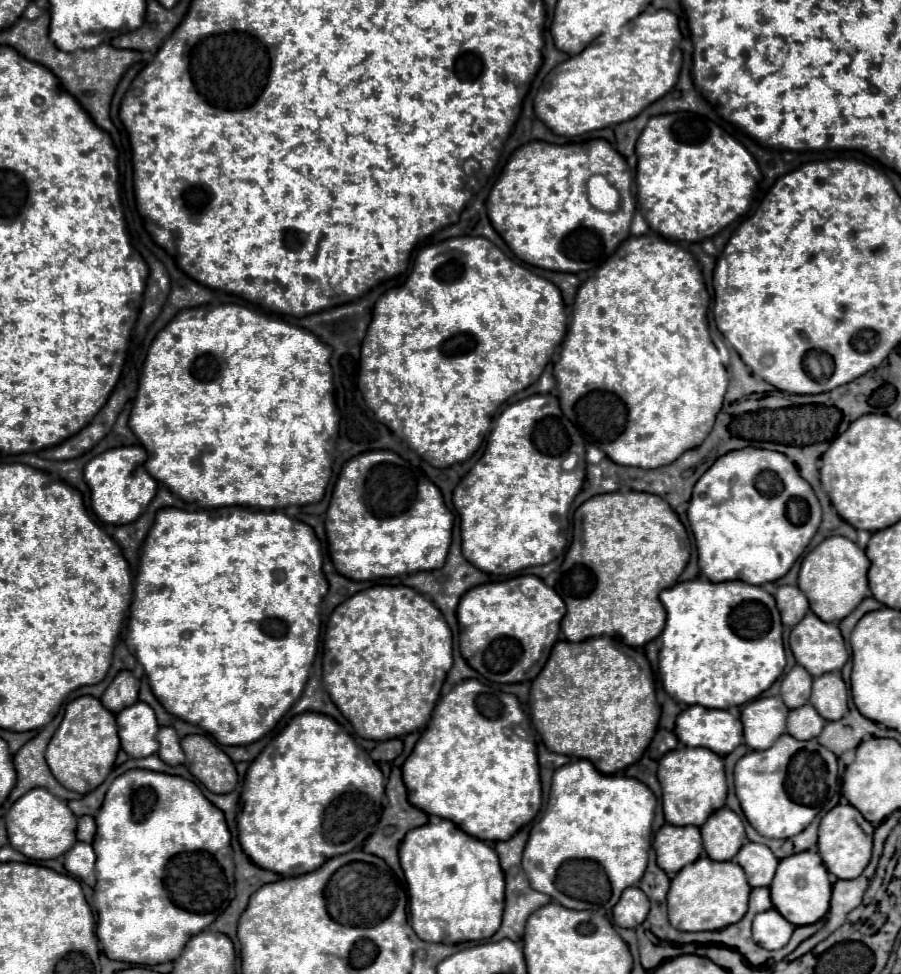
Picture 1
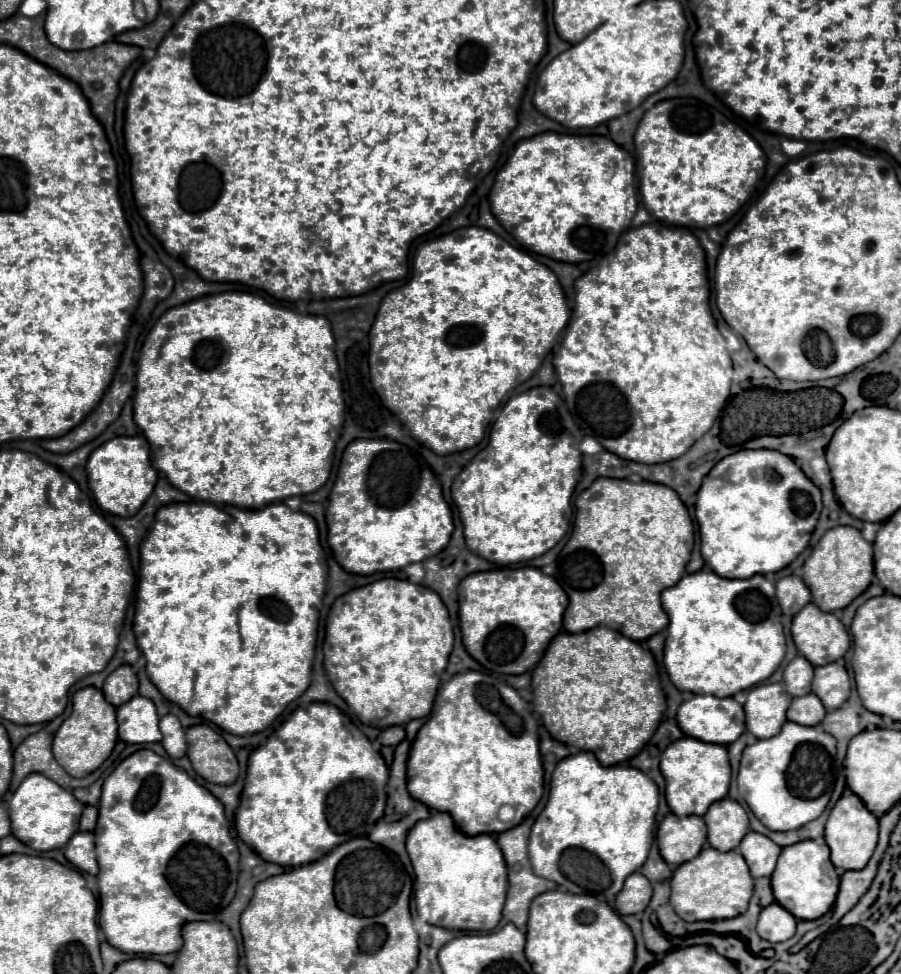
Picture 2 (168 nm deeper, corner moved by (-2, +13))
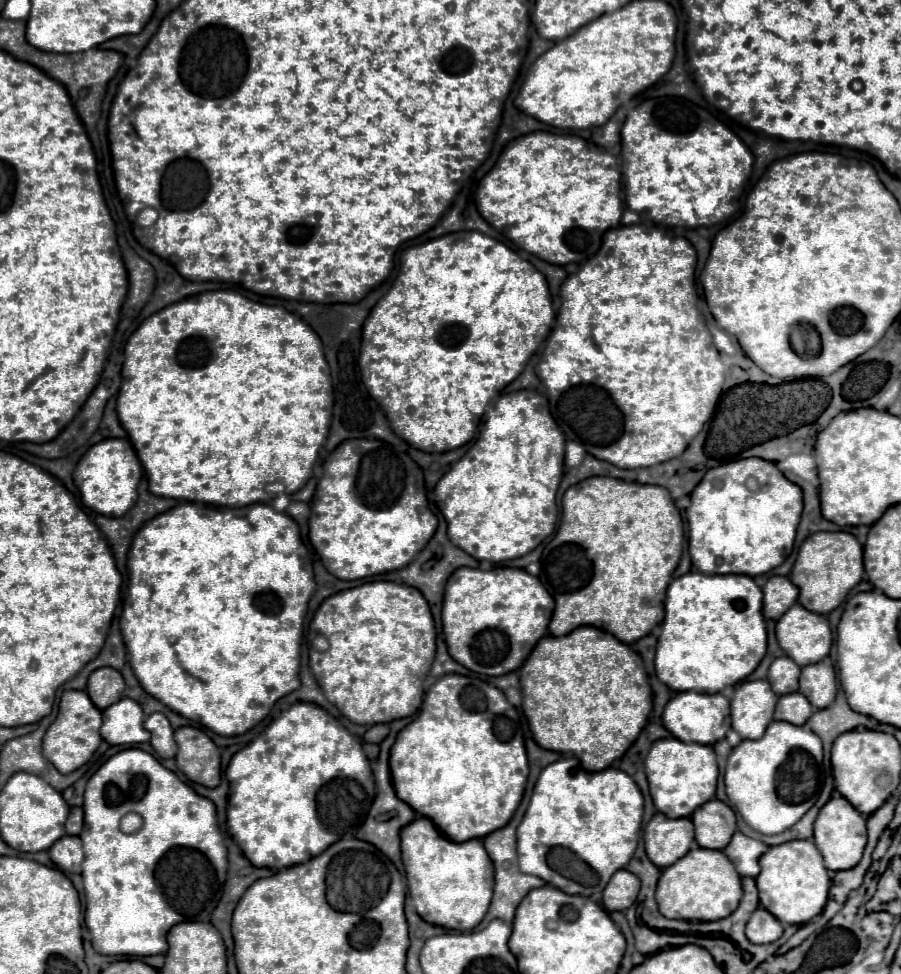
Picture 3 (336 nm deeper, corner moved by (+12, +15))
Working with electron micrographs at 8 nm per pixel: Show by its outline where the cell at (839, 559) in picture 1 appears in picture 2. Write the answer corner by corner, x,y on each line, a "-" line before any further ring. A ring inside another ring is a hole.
852,526
830,528
814,546
810,558
802,566
802,578
812,592
812,602
824,610
834,612
846,608
856,596
860,596
872,582
872,544
866,542
860,530

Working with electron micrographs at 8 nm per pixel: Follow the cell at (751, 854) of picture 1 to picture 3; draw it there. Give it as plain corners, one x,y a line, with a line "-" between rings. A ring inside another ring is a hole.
736,832
730,840
730,844
724,848
724,854
732,860
740,876
756,878
760,874
760,856
768,850
766,844
744,836
742,832

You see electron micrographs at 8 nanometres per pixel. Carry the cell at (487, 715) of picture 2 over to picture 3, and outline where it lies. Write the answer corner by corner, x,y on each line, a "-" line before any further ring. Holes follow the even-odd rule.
446,674
424,696
418,716
400,730
390,748
390,774
400,800
414,812
430,818
452,842
484,838
504,828
514,816
528,780
528,758
524,750
520,718
504,692
480,678

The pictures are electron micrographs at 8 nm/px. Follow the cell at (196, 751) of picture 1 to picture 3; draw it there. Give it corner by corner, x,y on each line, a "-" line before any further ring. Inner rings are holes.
192,726
178,728
174,732
178,754
176,766
194,784
216,788
220,784
220,750
200,730

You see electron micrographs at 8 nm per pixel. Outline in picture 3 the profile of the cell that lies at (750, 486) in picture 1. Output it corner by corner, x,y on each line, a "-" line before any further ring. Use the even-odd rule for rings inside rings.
744,458
744,460
734,460
728,464
722,464
718,468
712,468
706,472
706,476
702,478
702,482
694,488
694,492
690,494
690,508
686,510
686,518
688,518
688,552
692,558
694,568
698,568
704,574
746,574
746,576
758,576
758,574
766,574
772,568
780,566
792,552
794,548
794,536
796,536
796,526
800,522
800,514
802,514
802,490
800,486
792,484
790,480
784,478
784,474
776,468
774,462
766,462
762,458

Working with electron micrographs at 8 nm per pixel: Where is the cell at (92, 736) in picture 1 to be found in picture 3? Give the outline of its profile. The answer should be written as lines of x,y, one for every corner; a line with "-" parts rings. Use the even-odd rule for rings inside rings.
68,690
60,698
58,716
50,724
46,736
44,736
44,756
56,766
60,774
70,774
78,770
82,764
86,764
96,748
100,746
100,726
102,726
102,714
100,710
90,702
88,694
84,690

